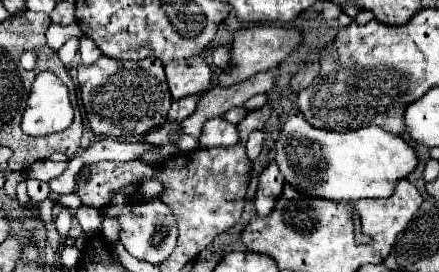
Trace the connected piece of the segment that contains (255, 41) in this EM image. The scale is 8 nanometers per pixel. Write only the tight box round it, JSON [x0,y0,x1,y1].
[217,25,301,87]

